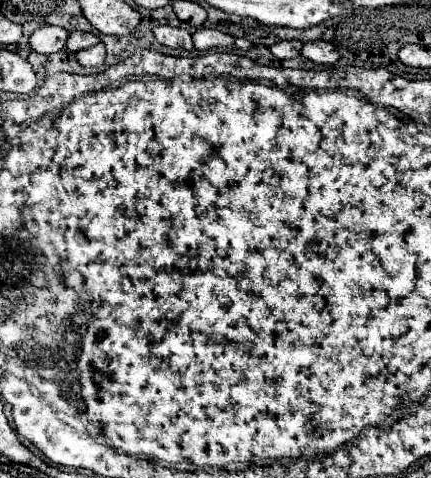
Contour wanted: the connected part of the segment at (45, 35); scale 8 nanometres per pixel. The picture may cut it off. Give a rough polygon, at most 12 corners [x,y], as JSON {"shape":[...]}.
{"shape":[[41,26],[29,38],[39,54],[65,48],[69,32],[61,26]]}

